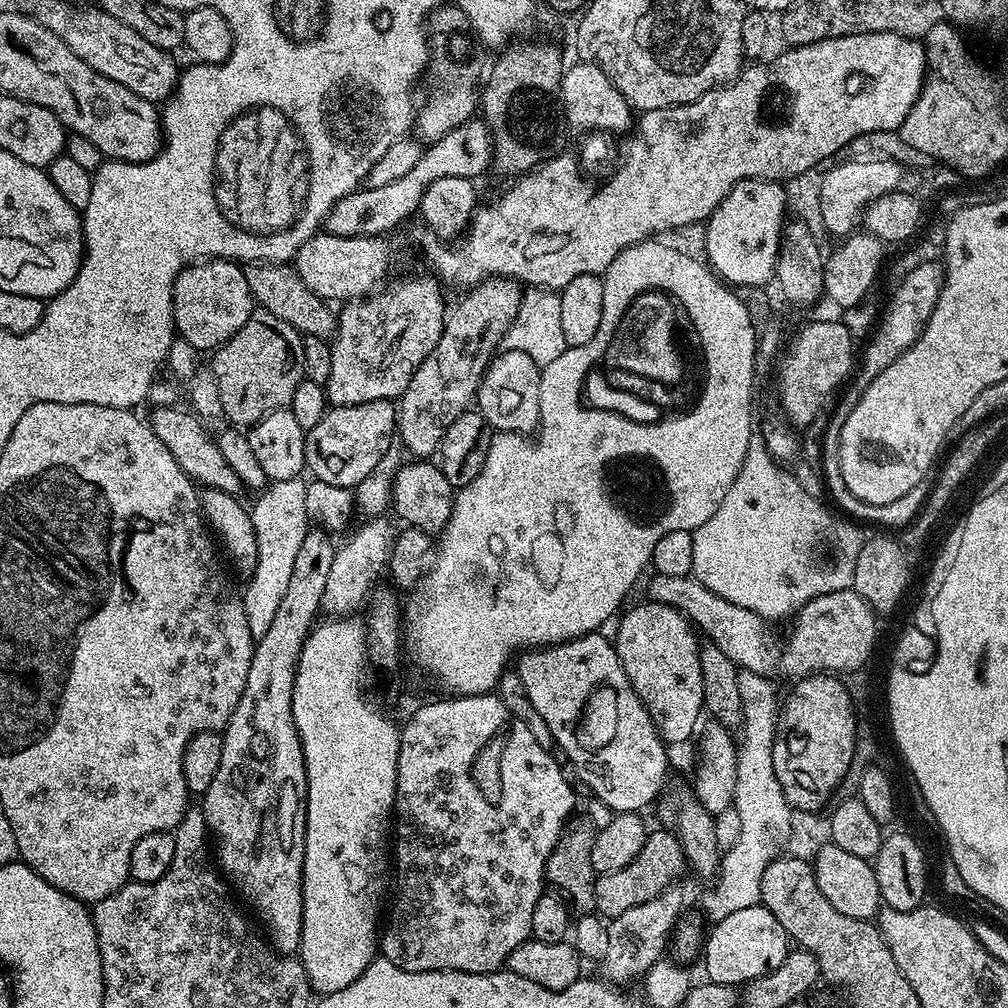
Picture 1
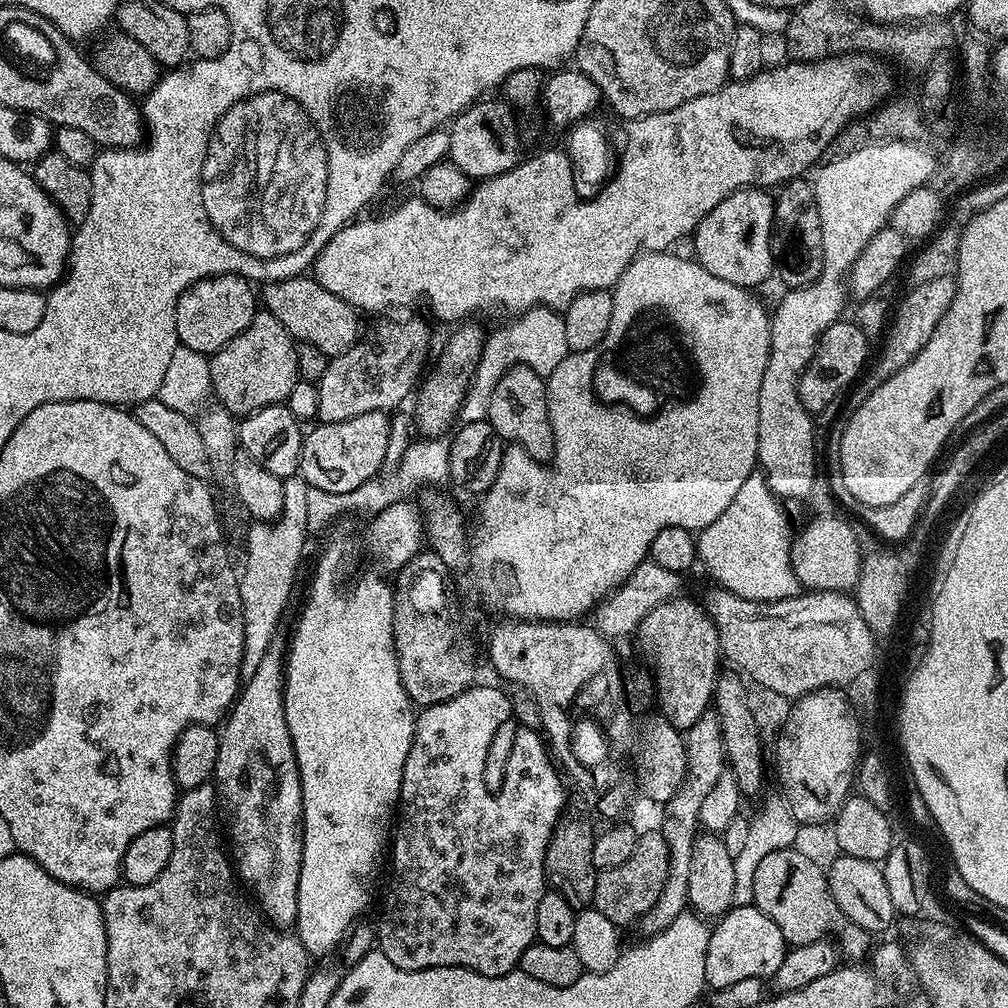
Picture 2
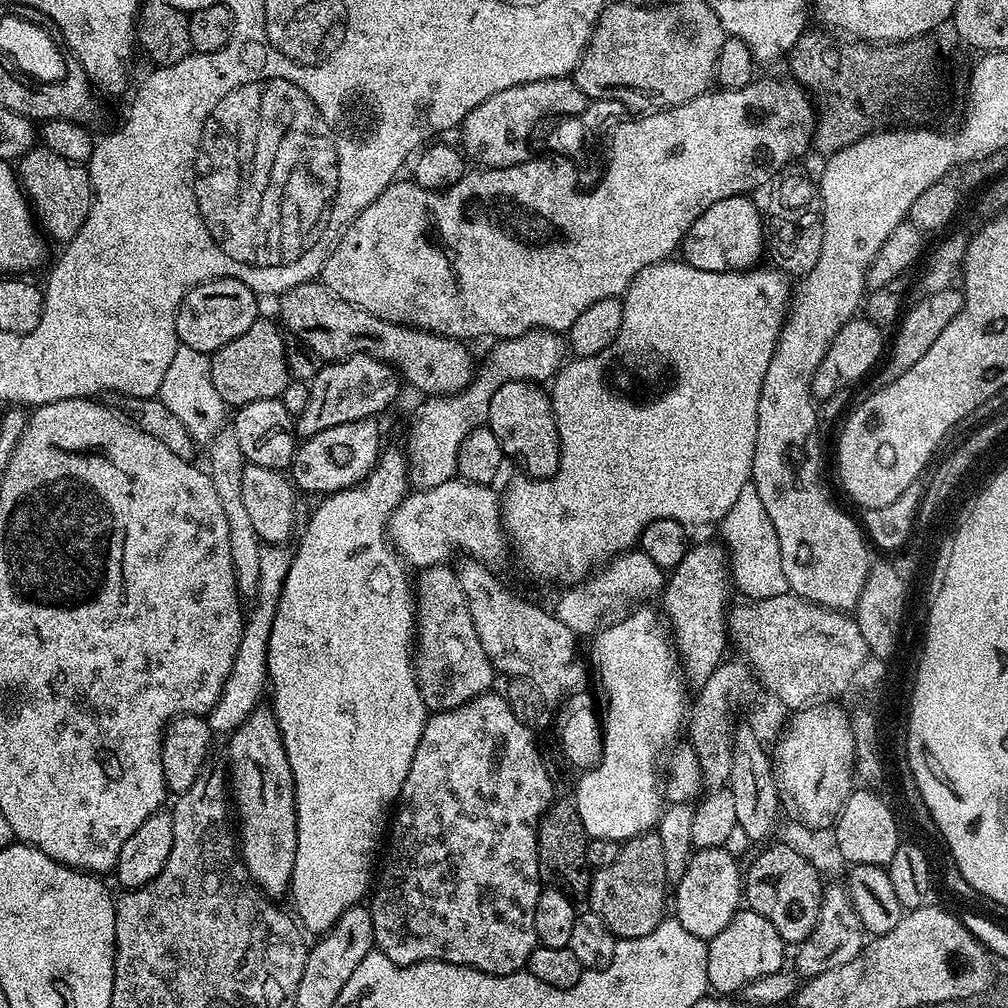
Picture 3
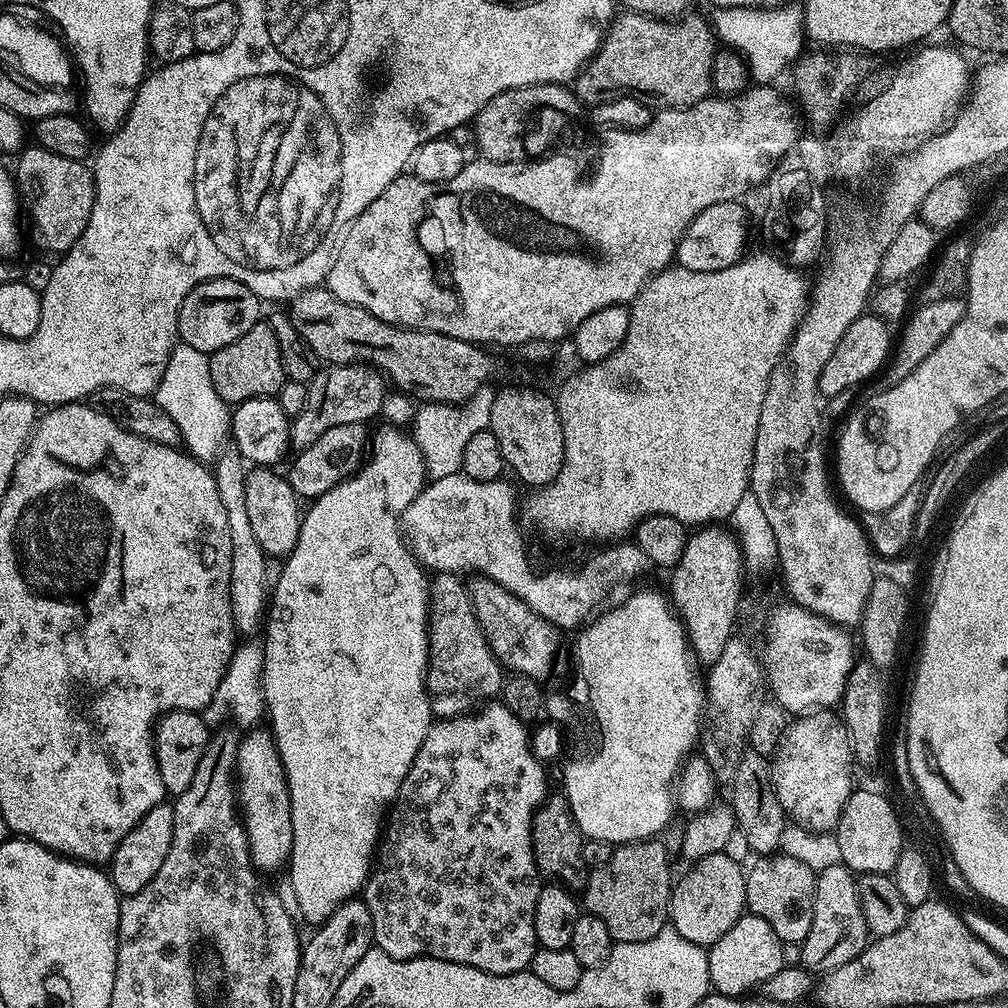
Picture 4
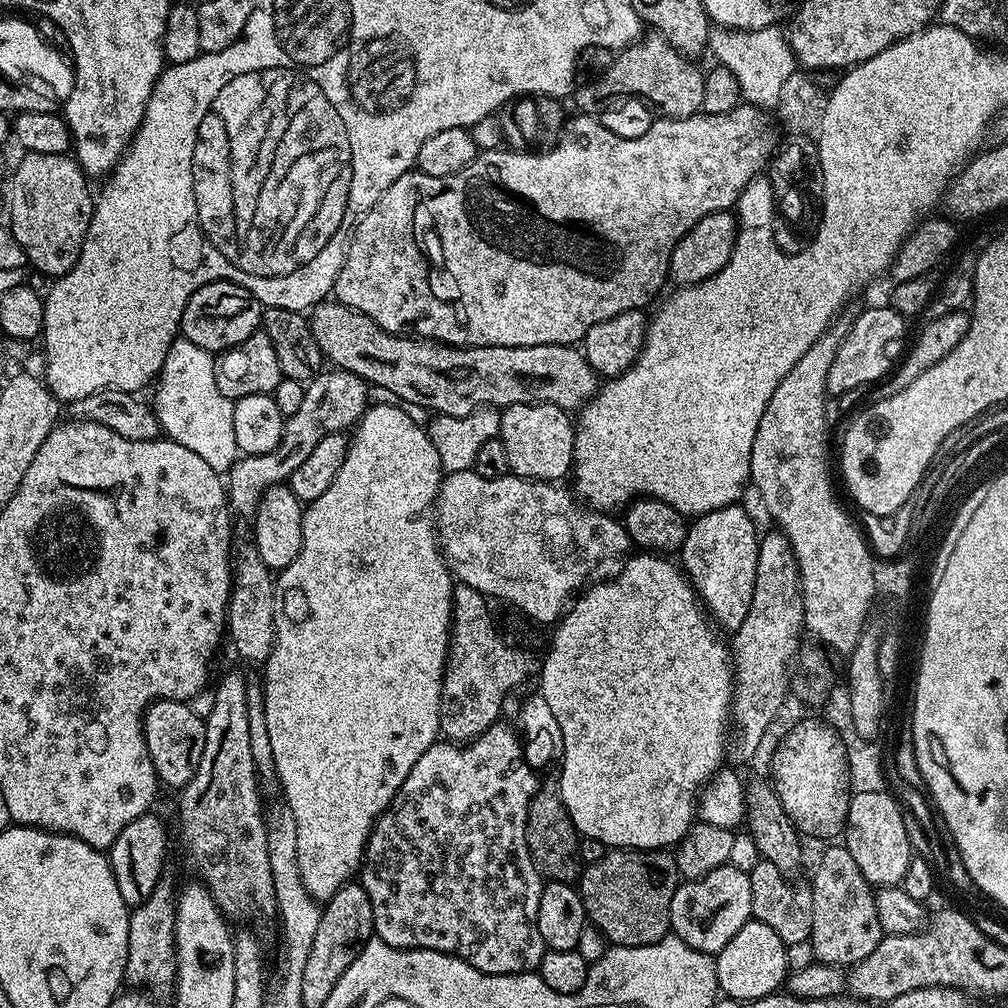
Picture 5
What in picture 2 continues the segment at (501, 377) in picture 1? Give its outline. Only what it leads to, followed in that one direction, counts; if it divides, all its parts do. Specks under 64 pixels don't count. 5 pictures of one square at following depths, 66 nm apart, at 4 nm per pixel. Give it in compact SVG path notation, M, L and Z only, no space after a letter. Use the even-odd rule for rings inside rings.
M519 364L505 373L490 397L487 421L501 441L523 448L535 460L551 461L556 439L548 413L548 385L535 370Z

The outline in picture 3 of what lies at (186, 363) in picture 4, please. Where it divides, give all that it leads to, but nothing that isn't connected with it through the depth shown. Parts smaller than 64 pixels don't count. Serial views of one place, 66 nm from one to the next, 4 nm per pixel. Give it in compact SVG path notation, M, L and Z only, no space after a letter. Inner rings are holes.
M183 346L177 348L174 359L166 369L166 375L162 377L158 398L182 421L182 426L186 426L186 430L197 445L211 444L221 428L225 427L226 405L218 390L214 390L212 362L207 352L190 350Z

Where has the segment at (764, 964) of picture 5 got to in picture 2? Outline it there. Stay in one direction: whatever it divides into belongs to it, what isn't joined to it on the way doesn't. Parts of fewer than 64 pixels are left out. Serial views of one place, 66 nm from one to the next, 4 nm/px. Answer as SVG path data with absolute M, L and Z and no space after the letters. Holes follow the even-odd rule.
M752 904L733 906L715 921L712 928L710 946L706 950L705 985L709 989L725 988L734 982L742 982L742 978L775 977L782 966L786 941L782 930L762 910Z

